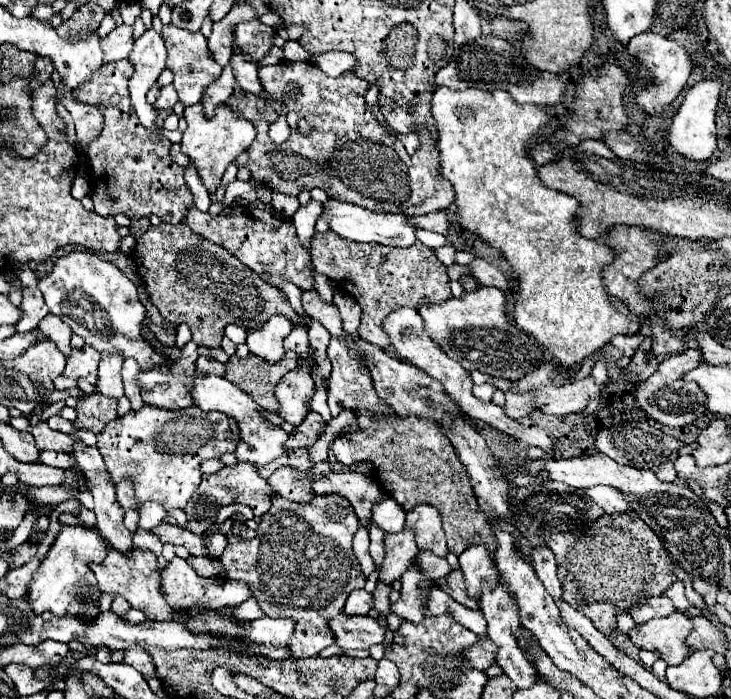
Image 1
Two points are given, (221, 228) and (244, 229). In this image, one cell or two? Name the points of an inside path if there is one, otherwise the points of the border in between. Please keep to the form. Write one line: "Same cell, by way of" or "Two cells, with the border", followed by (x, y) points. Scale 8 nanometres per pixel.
Same cell, by way of (232, 234)

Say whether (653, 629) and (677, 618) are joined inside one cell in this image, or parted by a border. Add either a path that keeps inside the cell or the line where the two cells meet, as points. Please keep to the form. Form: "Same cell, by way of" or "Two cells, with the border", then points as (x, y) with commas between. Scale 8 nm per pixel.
Same cell, by way of (665, 624)

